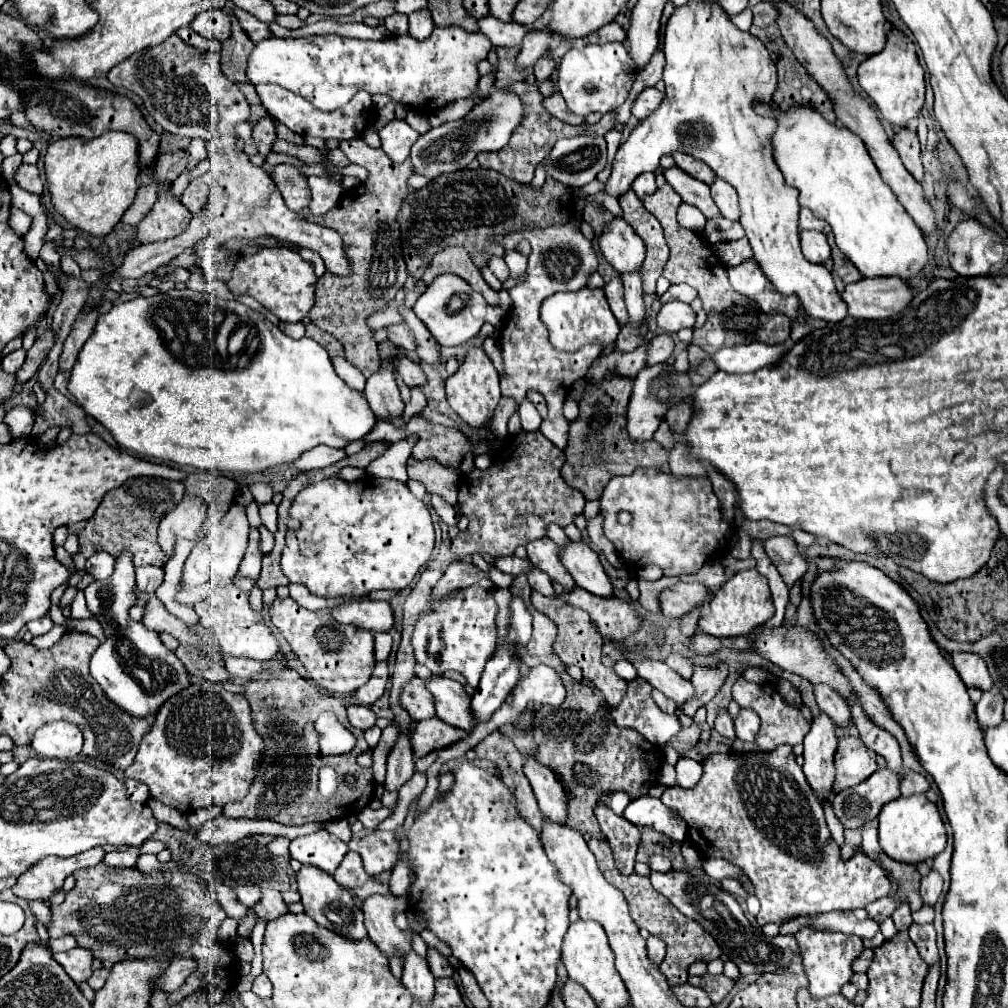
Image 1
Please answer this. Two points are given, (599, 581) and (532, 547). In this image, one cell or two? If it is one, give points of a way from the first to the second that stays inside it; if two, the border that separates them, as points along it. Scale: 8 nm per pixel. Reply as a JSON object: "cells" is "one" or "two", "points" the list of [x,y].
{"cells":"two","points":[[559,548],[559,556],[561,557],[562,565],[565,565],[565,568],[573,575],[576,584]]}

